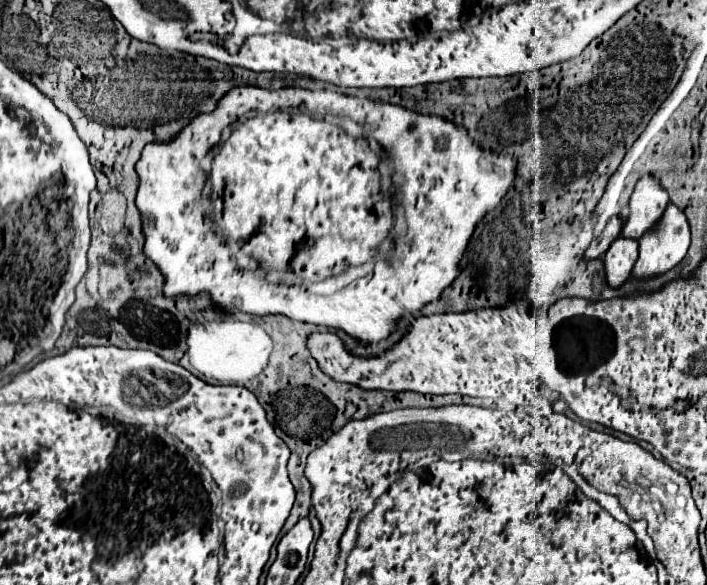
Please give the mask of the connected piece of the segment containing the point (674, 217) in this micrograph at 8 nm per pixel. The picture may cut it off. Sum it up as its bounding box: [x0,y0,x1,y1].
[633,201,689,279]

